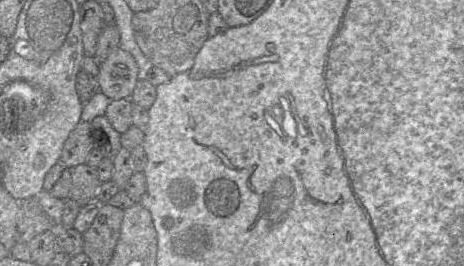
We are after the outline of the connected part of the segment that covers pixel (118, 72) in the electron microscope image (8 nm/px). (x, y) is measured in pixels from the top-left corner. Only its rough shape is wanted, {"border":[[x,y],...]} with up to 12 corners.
{"border":[[120,47],[99,63],[99,91],[130,99],[137,63]]}

